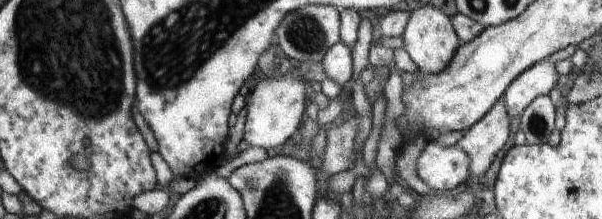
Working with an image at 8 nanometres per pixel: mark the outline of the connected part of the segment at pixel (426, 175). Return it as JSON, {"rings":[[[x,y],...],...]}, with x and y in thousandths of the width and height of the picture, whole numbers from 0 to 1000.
{"rings":[[[724,639],[709,648],[693,731],[691,790],[714,863],[749,868],[777,822],[779,717],[759,662],[738,671]]]}

